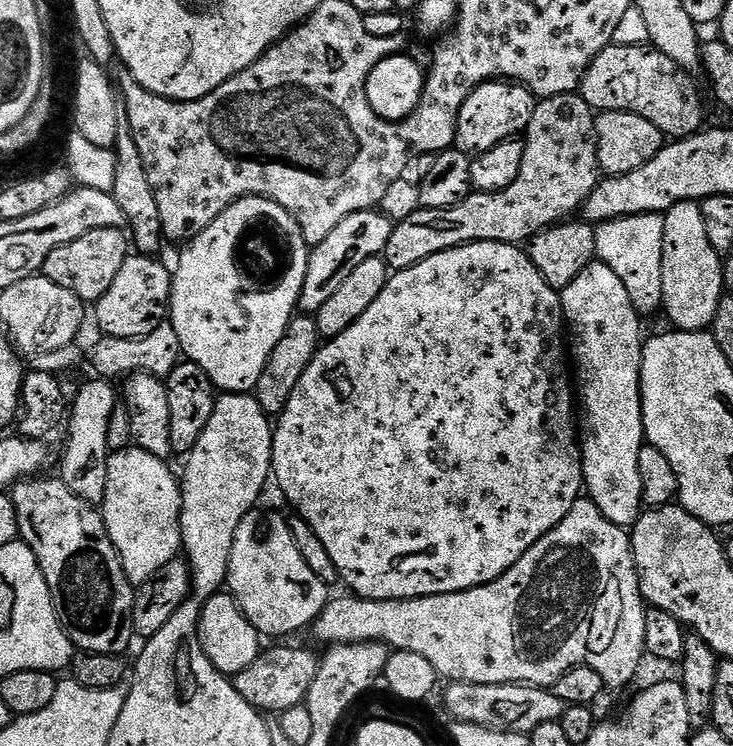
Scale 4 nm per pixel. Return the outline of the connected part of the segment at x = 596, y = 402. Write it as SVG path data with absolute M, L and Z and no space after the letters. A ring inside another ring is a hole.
M594 262L560 292L564 308L564 322L570 337L570 360L574 365L574 384L578 389L578 435L580 457L584 459L584 486L587 499L594 501L598 510L614 522L614 526L628 530L639 522L642 515L642 474L638 474L638 454L646 446L640 371L645 337L640 336L642 317L634 310L626 286L610 266Z

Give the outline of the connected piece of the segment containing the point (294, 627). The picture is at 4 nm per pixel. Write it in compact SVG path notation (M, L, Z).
M260 511L248 512L234 534L227 591L261 637L288 636L303 628L305 631L328 605L329 585L323 584L318 574L306 566L306 558L302 558L302 550L294 542L288 520L276 512Z

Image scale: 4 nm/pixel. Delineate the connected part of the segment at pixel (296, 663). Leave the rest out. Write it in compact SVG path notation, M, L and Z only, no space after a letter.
M268 648L265 652L263 649L246 670L234 677L236 692L260 713L279 714L307 701L317 667L318 656L304 648Z

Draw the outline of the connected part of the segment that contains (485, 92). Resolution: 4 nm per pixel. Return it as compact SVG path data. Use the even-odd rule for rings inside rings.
M487 80L484 84L479 84L470 94L470 98L462 102L455 147L471 158L486 154L486 150L492 150L494 146L498 146L498 142L517 139L527 132L537 103L537 97L532 95L532 91L525 84L511 80Z

